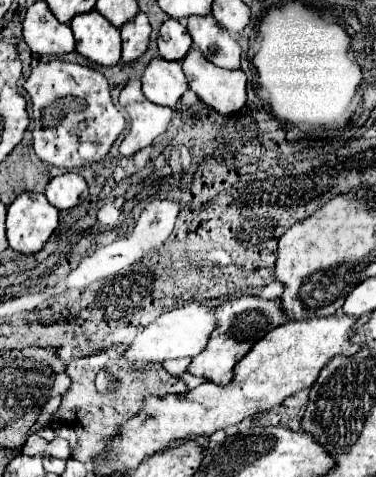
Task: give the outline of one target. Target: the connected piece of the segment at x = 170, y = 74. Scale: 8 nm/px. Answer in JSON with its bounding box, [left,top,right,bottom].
[143,59,187,107]

